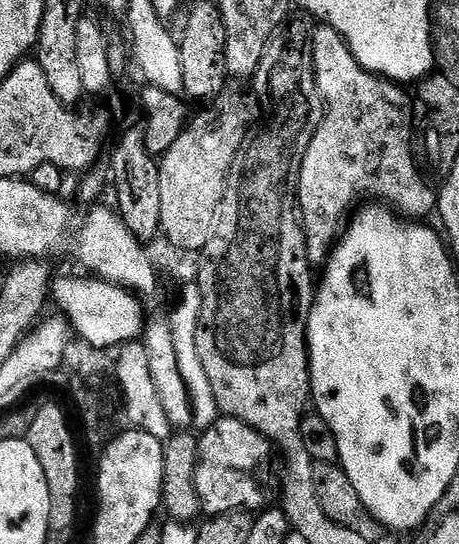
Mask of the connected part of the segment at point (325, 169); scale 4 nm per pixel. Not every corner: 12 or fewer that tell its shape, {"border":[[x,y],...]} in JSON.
{"border":[[360,80],[354,114],[322,114],[298,211],[316,266],[354,209],[413,222],[438,208],[401,85]]}

